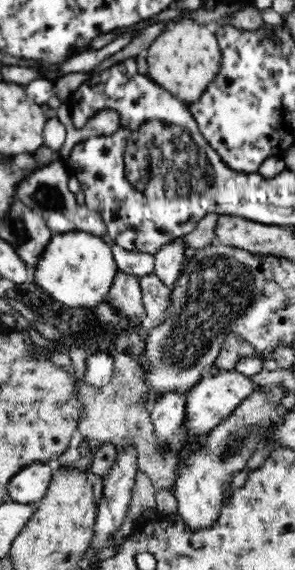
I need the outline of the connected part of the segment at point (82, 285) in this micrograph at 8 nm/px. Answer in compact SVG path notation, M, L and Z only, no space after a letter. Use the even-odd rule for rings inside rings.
M80 230L53 233L49 243L45 246L43 254L34 269L34 281L55 300L73 308L93 308L108 298L108 292L113 286L118 266L113 258L111 247L99 236L93 236Z

